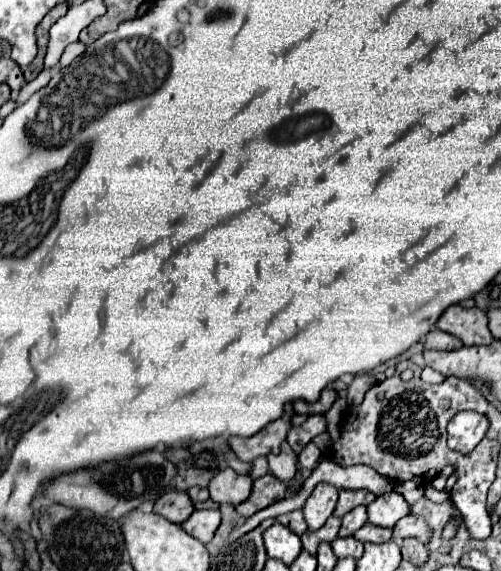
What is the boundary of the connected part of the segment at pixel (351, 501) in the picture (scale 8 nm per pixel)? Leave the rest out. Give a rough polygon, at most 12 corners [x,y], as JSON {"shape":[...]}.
{"shape":[[339,489],[333,515],[343,517],[357,505],[375,501],[371,491]]}

